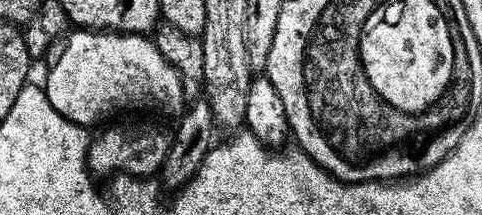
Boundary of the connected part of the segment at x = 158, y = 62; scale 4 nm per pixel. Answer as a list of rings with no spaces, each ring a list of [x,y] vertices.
[[[83,28],[74,32],[78,33],[71,32],[65,38],[66,46],[64,41],[57,50],[58,58],[44,80],[48,103],[60,115],[77,125],[91,127],[121,109],[146,109],[149,105],[154,109],[183,108],[178,73],[149,36]]]

